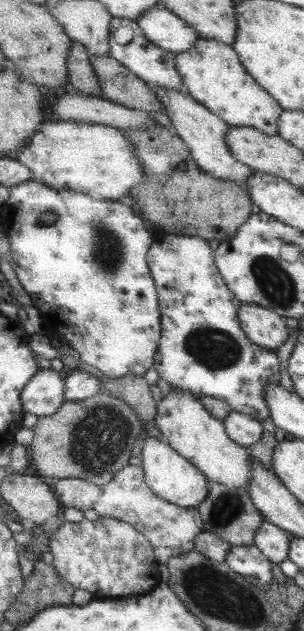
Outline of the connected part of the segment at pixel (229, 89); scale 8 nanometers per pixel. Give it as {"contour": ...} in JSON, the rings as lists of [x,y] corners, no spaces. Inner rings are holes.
{"contour":[[[201,37],[195,46],[177,53],[177,67],[186,91],[230,126],[250,126],[266,135],[279,134],[280,118],[285,109],[252,77],[239,52],[230,44]]]}

